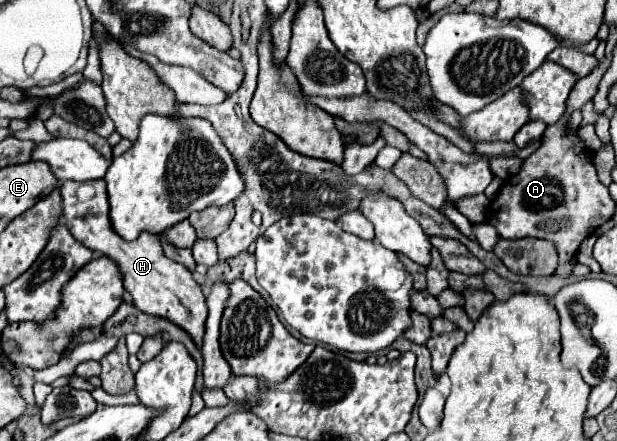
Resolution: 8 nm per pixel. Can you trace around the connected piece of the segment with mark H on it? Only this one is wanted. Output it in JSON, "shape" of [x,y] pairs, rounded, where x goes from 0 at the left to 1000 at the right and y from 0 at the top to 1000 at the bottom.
{"shape":[[[169,408],[100,413],[97,440],[100,440],[100,499],[107,499],[110,522],[139,562],[162,571],[165,580],[188,594],[201,630],[201,653],[214,676],[214,689],[237,712],[266,717],[276,730],[295,739],[324,785],[337,698],[331,685],[327,649],[314,635],[311,617],[295,599],[279,594],[266,580],[256,535],[243,526],[227,526],[220,544],[207,549],[207,544],[194,544],[194,535],[182,526],[182,503],[175,503],[175,444],[172,444]]]}

